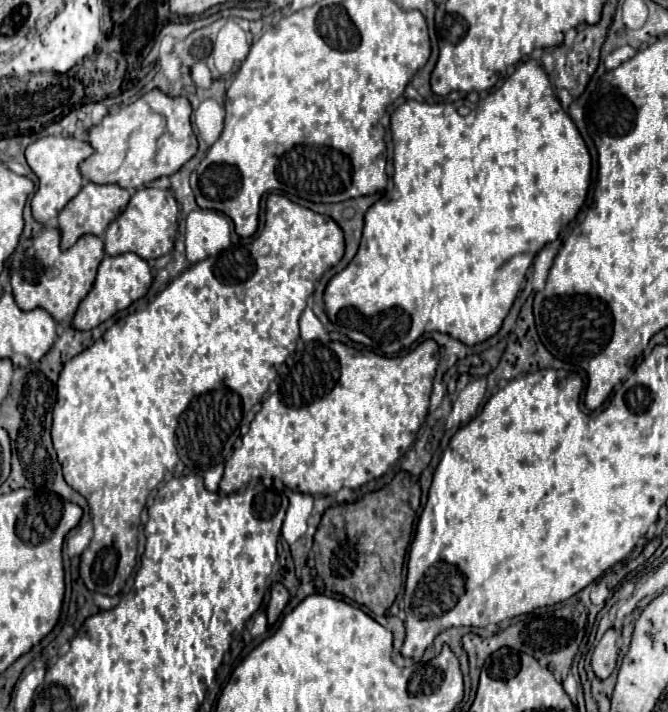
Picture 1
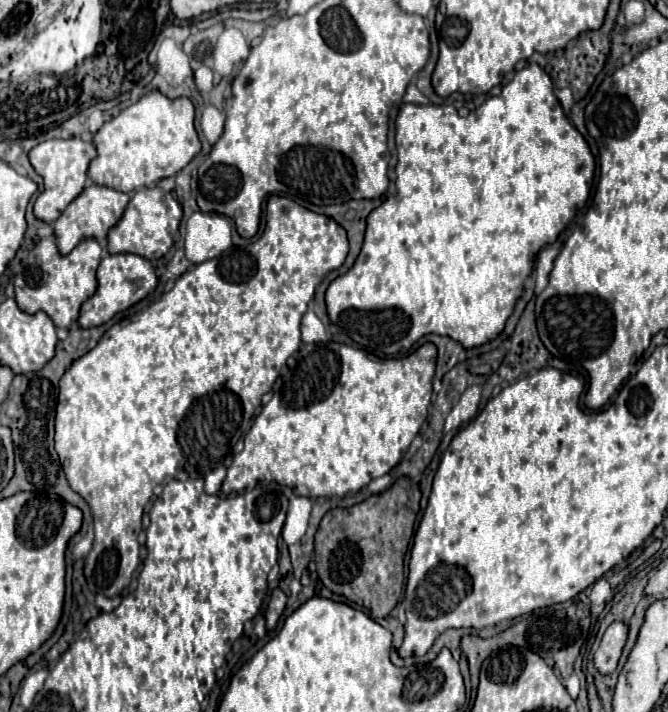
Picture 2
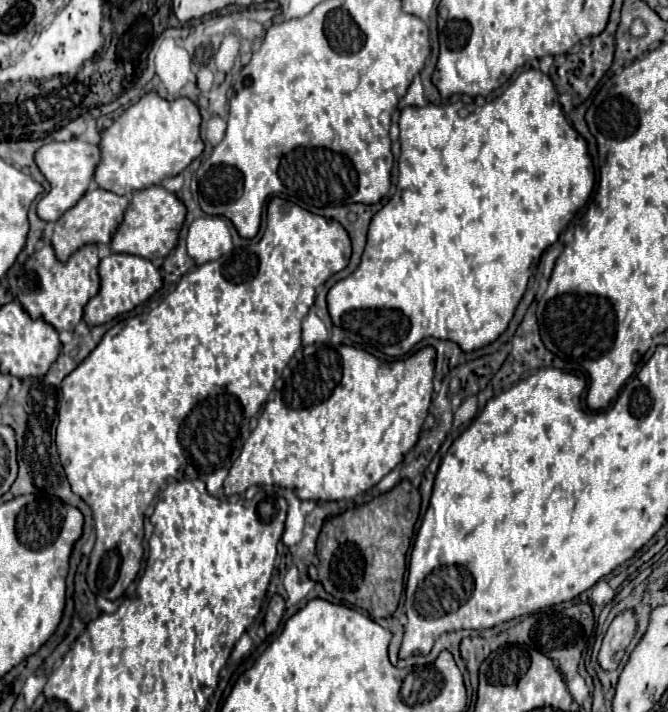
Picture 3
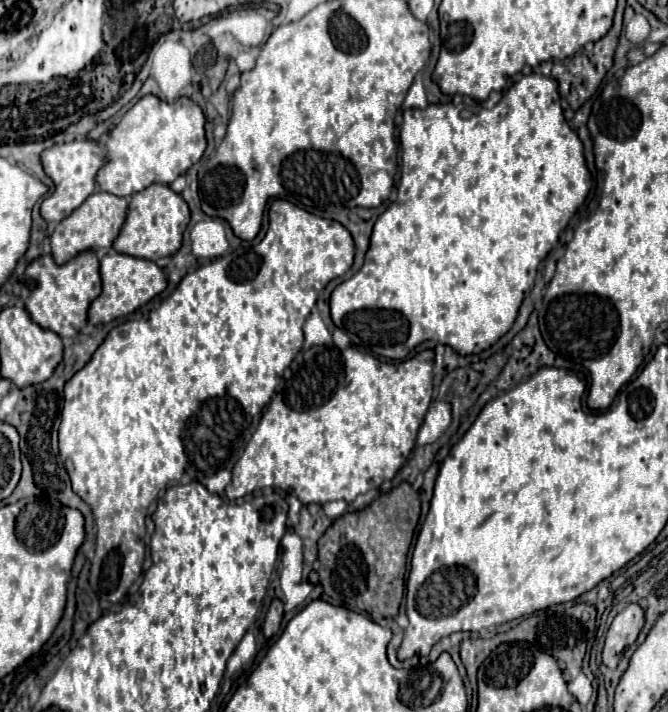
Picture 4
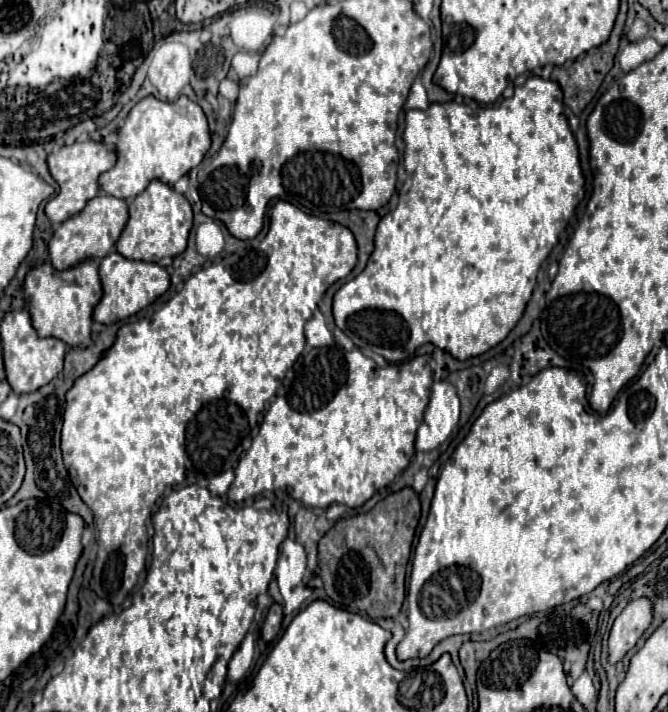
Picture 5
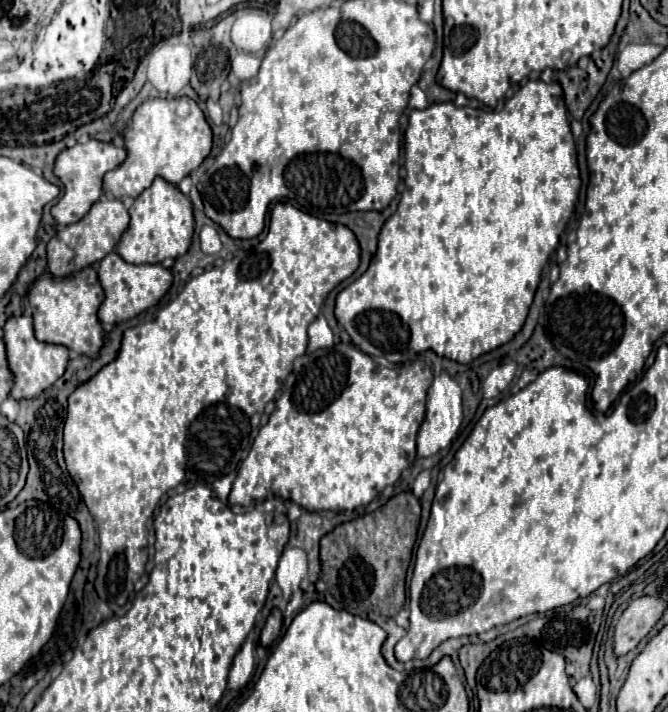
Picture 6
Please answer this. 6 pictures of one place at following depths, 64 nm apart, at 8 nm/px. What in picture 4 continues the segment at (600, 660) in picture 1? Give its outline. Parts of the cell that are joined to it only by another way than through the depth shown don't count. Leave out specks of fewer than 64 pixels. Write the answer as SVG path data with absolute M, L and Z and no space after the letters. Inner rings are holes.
M638 602L628 604L614 618L614 622L606 634L606 644L604 644L604 652L602 652L602 660L608 668L612 668L612 670L616 668L624 650L636 642L640 630L644 628L644 622L646 622L646 614Z

